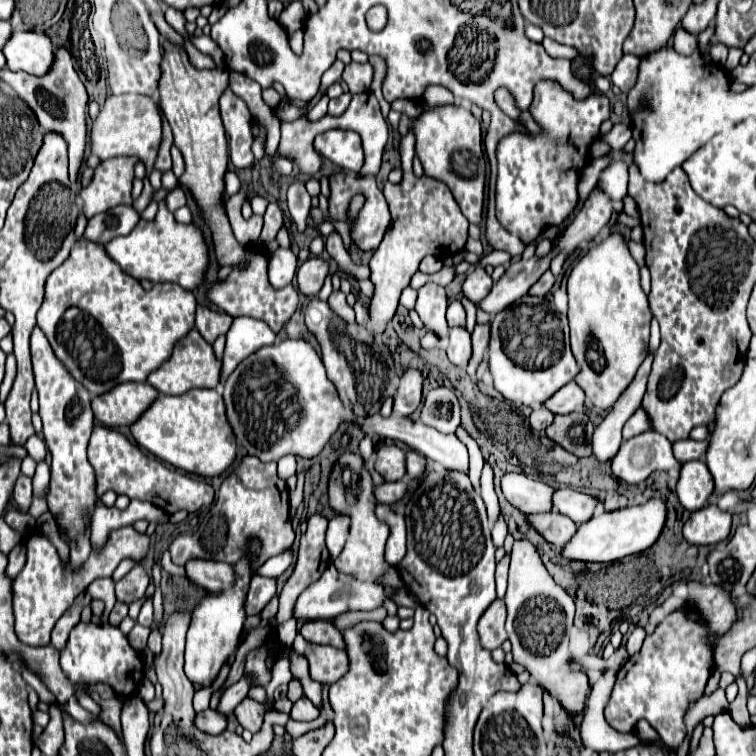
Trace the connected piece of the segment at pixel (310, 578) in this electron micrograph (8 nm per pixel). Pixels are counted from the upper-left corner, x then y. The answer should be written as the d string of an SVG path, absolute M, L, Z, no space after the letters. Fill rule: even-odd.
M314 514L308 518L308 530L300 538L298 560L296 560L294 572L286 580L280 592L280 608L276 614L280 622L292 618L292 608L300 592L306 590L310 584L314 584L324 572L324 568L330 564L330 556L324 544L326 526L328 526L328 520L320 514Z

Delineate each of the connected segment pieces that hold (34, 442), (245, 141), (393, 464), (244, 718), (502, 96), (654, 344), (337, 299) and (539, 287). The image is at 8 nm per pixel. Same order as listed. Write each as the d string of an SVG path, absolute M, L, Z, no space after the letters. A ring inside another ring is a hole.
M36 434L26 440L24 448L26 448L28 456L32 456L36 462L40 462L40 460L46 456L46 444L44 444L44 440L40 440Z
M230 88L220 98L220 112L224 128L230 136L230 160L236 168L248 168L252 164L250 146L252 146L252 114L248 112L246 102L236 96Z
M384 444L376 452L374 468L384 476L386 482L398 482L406 476L406 452L396 444Z
M246 696L246 698L236 706L234 714L236 714L238 722L242 724L242 728L246 728L246 730L250 730L250 732L258 732L260 726L262 726L262 718L264 718L266 710L264 710L264 706L262 706L260 702L256 702L256 700L252 700L252 698Z
M498 88L496 90L496 104L512 120L518 120L520 114L522 114L522 110L518 108L518 104L516 104L516 100L514 100L514 96L512 96L512 92L508 88Z
M652 318L650 324L650 339L649 339L649 350L656 354L656 351L660 345L661 336L660 336L660 328L656 318Z
M334 290L332 296L328 298L328 302L330 302L332 310L336 314L340 314L344 320L354 320L354 308L346 302L346 294L342 290Z
M546 272L532 288L530 288L530 296L538 296L538 298L542 298L550 288L552 288L552 284L554 284L554 276L550 274L550 272Z

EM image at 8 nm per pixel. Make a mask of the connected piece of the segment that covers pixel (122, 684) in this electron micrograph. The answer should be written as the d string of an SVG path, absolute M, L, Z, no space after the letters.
M80 622L68 638L66 648L60 652L60 666L64 668L64 674L78 682L90 682L90 684L110 684L116 694L130 696L138 690L142 682L142 658L140 654L128 644L126 636L120 632L120 628L110 626L104 622L102 626L94 622Z

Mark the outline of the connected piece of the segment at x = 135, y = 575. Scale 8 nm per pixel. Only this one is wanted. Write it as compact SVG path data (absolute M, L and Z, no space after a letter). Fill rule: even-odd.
M136 564L118 584L116 584L116 600L124 602L124 604L132 604L140 598L144 598L146 588L150 584L150 578L146 574L146 570Z

